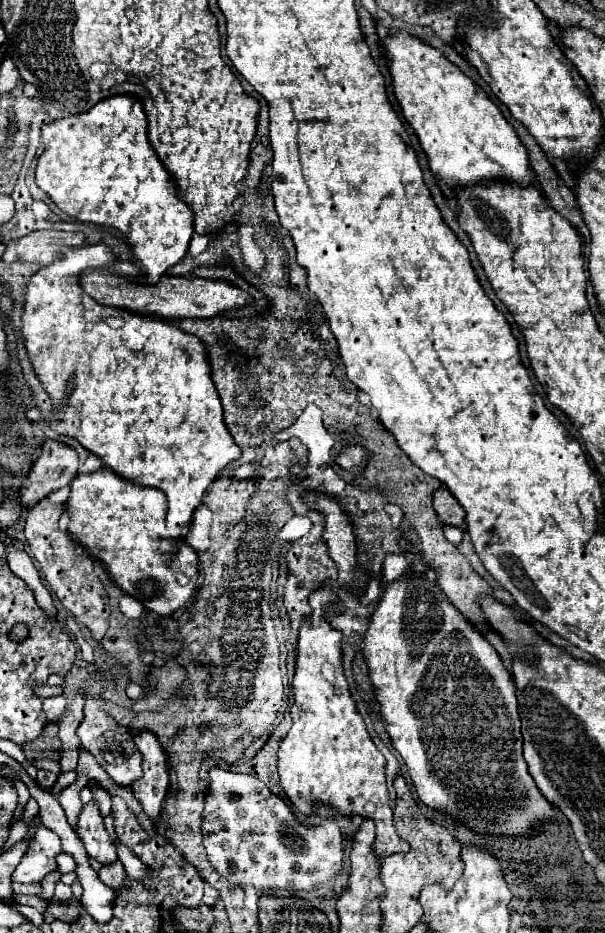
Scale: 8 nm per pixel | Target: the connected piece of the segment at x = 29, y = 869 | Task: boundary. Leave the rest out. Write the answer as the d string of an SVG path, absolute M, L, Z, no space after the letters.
M38 822L34 826L34 834L28 844L28 850L12 874L14 878L12 882L20 882L20 884L42 882L46 874L58 870L56 856L60 854L60 850L62 848L58 836L52 830L44 828L42 822Z

